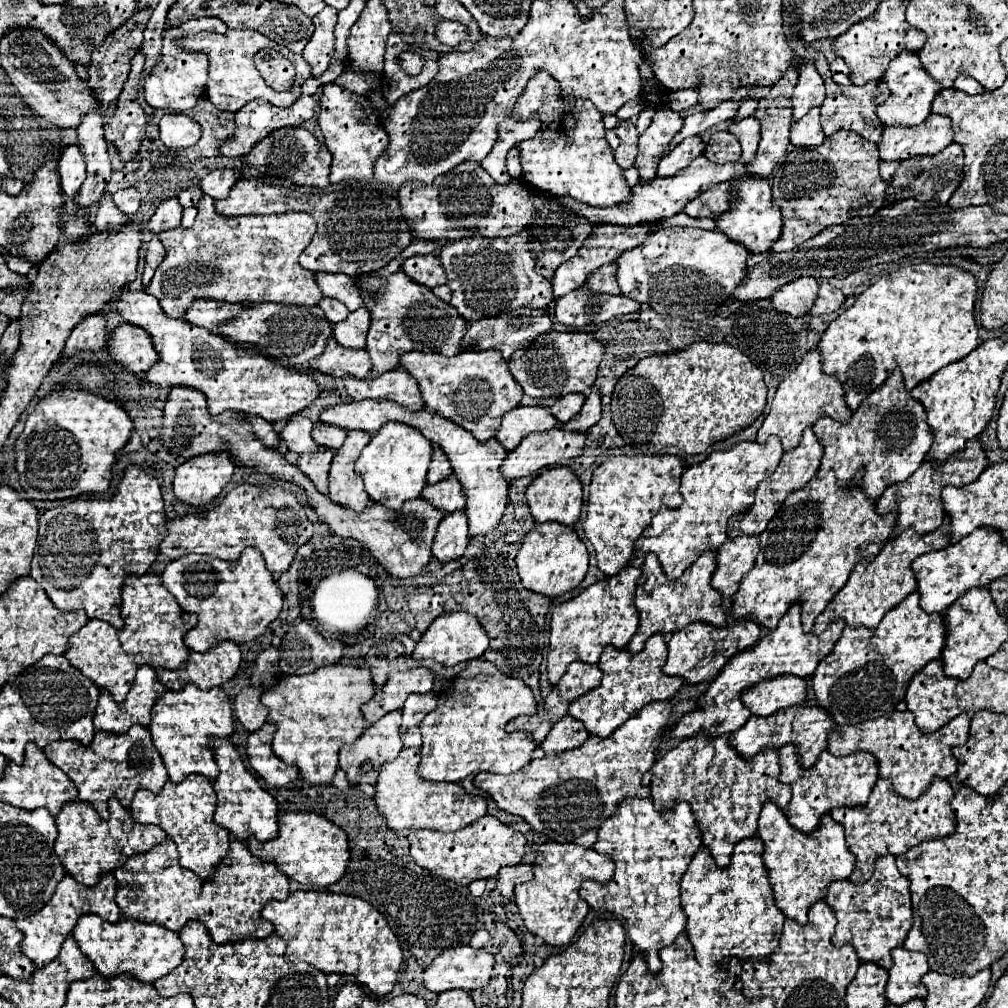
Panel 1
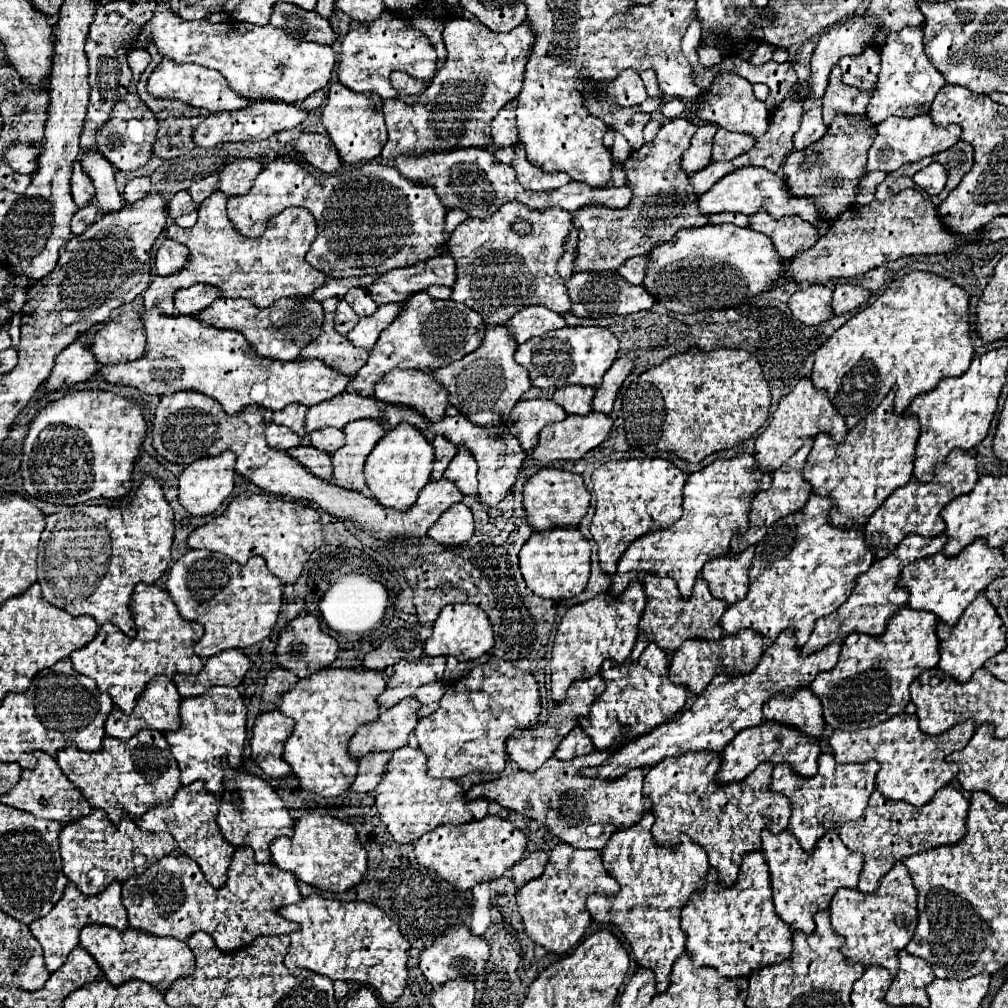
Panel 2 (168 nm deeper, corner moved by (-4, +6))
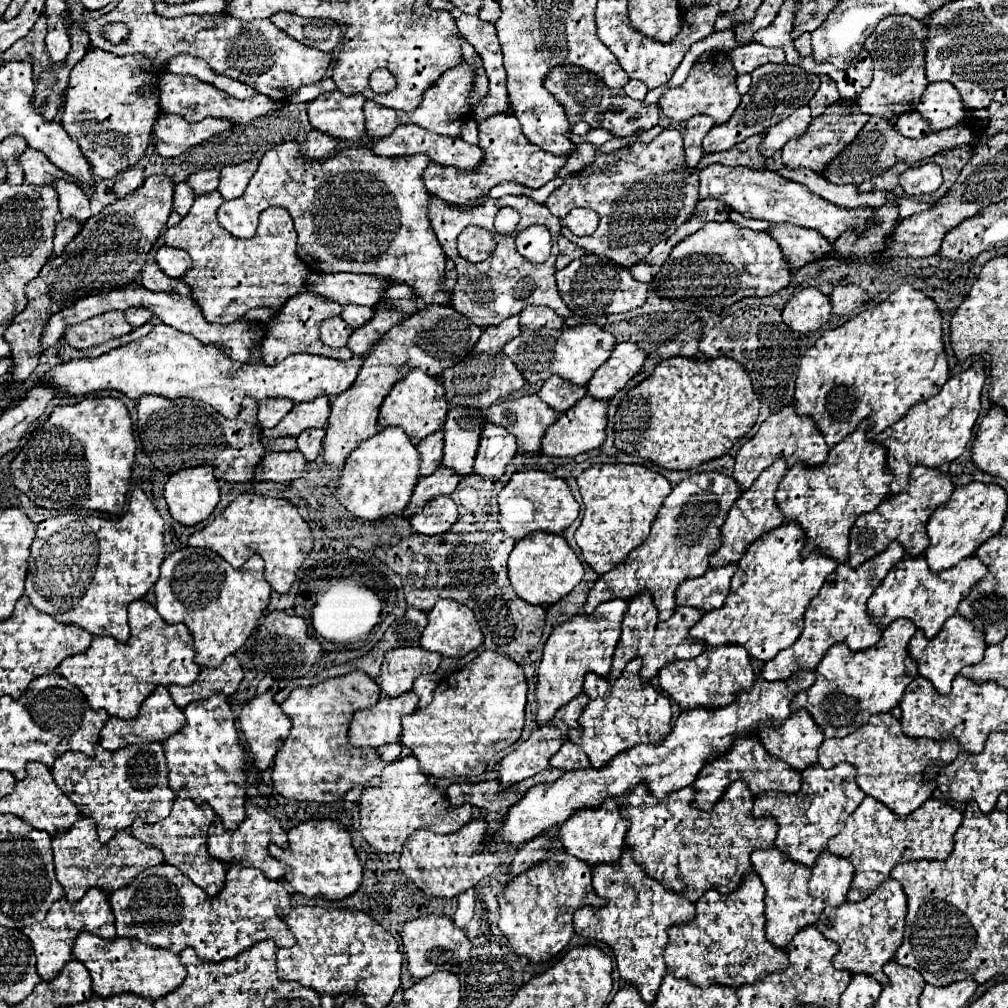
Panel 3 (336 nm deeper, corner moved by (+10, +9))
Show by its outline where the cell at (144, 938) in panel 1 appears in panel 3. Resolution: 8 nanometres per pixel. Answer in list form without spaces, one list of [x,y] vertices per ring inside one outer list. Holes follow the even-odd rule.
[[[82,931],[72,947],[72,957],[80,959],[92,977],[92,989],[100,997],[118,995],[124,991],[132,991],[146,999],[158,999],[164,993],[176,989],[184,977],[186,967],[180,963],[180,957],[168,949],[144,945],[136,939],[116,937],[116,939],[100,939],[88,931]]]

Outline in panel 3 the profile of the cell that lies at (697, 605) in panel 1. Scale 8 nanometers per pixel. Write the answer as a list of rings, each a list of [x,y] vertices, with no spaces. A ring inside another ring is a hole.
[[[648,591],[634,595],[628,601],[628,611],[624,615],[622,621],[622,637],[616,645],[616,653],[612,659],[612,671],[608,675],[610,681],[616,681],[620,677],[620,673],[624,671],[626,663],[632,661],[634,657],[642,657],[642,669],[640,669],[640,677],[644,677],[644,681],[650,681],[662,665],[676,661],[676,659],[692,659],[696,655],[700,655],[704,651],[706,645],[702,645],[696,639],[690,639],[690,629],[694,627],[694,623],[700,621],[700,617],[704,615],[702,609],[698,607],[688,607],[688,605],[678,605],[674,609],[674,615],[668,621],[660,621],[658,619],[658,609],[652,601],[652,595]]]

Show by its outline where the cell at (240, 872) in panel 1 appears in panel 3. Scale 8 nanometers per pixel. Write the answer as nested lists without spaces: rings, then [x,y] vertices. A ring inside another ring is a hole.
[[[162,863],[144,869],[130,885],[112,891],[108,901],[116,917],[118,937],[138,939],[174,953],[194,947],[196,955],[204,961],[236,957],[264,939],[274,939],[278,947],[292,947],[296,943],[280,917],[290,909],[290,895],[284,889],[284,881],[268,879],[258,869],[238,863],[228,865],[224,887],[216,897],[208,897],[174,865]]]

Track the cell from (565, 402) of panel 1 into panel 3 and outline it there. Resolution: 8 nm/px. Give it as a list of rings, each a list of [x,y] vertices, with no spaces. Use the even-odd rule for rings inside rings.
[[[552,375],[550,379],[544,381],[542,389],[538,391],[540,399],[546,401],[554,411],[564,413],[568,411],[576,401],[586,397],[586,387],[574,385],[572,381],[566,381],[558,375]]]

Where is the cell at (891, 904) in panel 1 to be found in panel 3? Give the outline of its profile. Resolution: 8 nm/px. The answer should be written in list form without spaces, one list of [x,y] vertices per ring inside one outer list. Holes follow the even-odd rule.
[[[888,877],[882,881],[872,895],[862,901],[846,901],[838,907],[828,905],[820,919],[816,921],[816,929],[826,937],[838,943],[838,953],[834,955],[834,967],[846,969],[850,973],[866,973],[872,975],[880,985],[888,983],[882,965],[890,961],[898,947],[902,945],[904,935],[904,917],[906,917],[906,893],[902,891],[900,881]]]

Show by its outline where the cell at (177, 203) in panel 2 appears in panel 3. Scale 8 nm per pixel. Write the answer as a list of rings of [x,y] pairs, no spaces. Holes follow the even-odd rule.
[[[178,183],[178,185],[174,187],[174,211],[184,217],[184,215],[190,211],[192,201],[194,201],[192,189],[188,189],[186,183]]]

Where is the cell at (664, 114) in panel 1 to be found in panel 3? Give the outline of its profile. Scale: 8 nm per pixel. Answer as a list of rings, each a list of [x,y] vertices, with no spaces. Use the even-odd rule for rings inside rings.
[[[668,127],[650,143],[638,143],[616,149],[608,155],[596,155],[594,163],[582,169],[582,177],[570,179],[548,197],[546,207],[558,219],[564,219],[574,207],[596,211],[600,223],[592,235],[578,237],[568,227],[562,227],[562,235],[590,255],[608,257],[614,263],[628,267],[632,261],[640,261],[656,241],[674,235],[696,209],[698,173],[684,165],[682,153],[682,133]]]

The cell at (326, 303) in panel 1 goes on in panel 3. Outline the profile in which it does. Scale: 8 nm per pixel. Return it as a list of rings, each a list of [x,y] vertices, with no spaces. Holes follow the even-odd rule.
[[[334,315],[334,317],[328,317],[326,321],[322,321],[322,325],[320,325],[320,339],[322,339],[324,345],[344,347],[350,331],[352,329],[348,329],[348,325],[344,325],[342,317]]]

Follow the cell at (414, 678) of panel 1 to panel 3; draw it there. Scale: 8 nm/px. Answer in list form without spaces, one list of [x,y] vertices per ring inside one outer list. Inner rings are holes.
[[[400,647],[400,649],[386,651],[384,663],[382,663],[382,675],[380,675],[380,689],[382,689],[384,697],[398,697],[398,695],[410,691],[416,677],[430,675],[438,669],[440,659],[442,659],[440,653],[428,653],[420,647]]]

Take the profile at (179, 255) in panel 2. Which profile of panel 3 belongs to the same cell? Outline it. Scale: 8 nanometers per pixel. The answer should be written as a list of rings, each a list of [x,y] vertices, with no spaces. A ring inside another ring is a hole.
[[[162,245],[154,251],[154,259],[158,267],[168,275],[168,277],[182,277],[188,271],[188,265],[192,265],[190,257],[186,251]]]

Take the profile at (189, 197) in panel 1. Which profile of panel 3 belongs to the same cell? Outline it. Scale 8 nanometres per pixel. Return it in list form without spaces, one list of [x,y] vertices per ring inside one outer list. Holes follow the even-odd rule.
[[[210,169],[210,171],[196,171],[192,173],[186,183],[192,187],[194,195],[202,195],[202,193],[210,193],[218,187],[218,181],[220,181],[220,173],[216,169]]]

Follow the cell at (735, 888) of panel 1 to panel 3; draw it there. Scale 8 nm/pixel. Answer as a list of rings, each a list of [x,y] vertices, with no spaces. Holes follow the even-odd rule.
[[[758,873],[744,875],[738,889],[728,895],[710,891],[696,901],[696,915],[688,923],[668,929],[668,947],[664,961],[676,977],[686,977],[694,985],[732,985],[740,987],[760,979],[764,973],[784,969],[786,951],[766,939],[764,929],[764,885]]]

